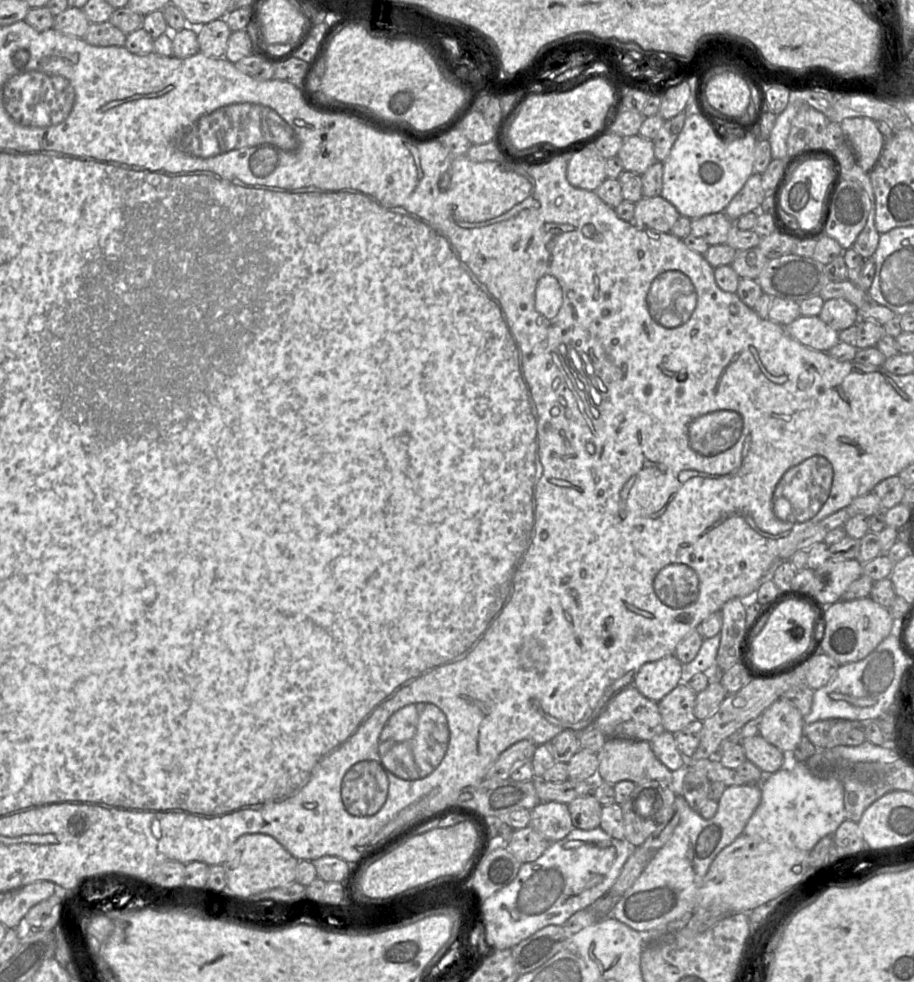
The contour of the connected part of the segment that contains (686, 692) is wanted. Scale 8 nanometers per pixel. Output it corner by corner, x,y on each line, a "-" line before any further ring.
680,682
657,703
665,731
674,734
696,719
695,698
696,693
687,683

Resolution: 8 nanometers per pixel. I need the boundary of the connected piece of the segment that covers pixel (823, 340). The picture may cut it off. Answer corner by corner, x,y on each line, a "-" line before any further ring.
800,315
785,328
791,337
817,351
827,352
839,342
839,332
833,330
819,316

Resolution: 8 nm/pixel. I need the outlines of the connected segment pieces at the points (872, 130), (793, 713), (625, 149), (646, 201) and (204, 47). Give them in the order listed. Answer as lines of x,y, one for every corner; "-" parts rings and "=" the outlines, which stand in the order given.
854,117
844,119
840,126
858,165
870,173
885,144
885,138
877,128
876,121
868,117
=
776,700
762,714
759,735
781,752
794,751
803,736
804,717
790,702
=
639,134
623,138
623,145
617,153
623,169
642,175
656,161
653,140
=
661,195
643,196
635,203
633,222
639,228
670,232
679,216
676,207
=
225,18
200,26
197,29
199,51
209,57
223,58
231,33

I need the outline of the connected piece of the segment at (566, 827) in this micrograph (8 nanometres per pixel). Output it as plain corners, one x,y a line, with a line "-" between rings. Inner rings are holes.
540,802
530,811
530,826
549,843
564,839
573,825
568,805
559,802

